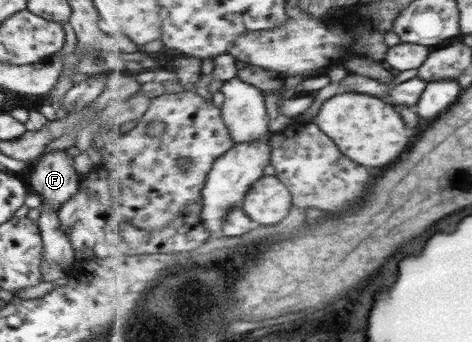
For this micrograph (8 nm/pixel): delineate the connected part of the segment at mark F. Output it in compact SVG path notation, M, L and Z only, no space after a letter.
M54 150L38 157L38 162L25 179L26 186L41 197L54 211L68 199L76 195L80 187L79 175L72 168L72 156L65 150Z

